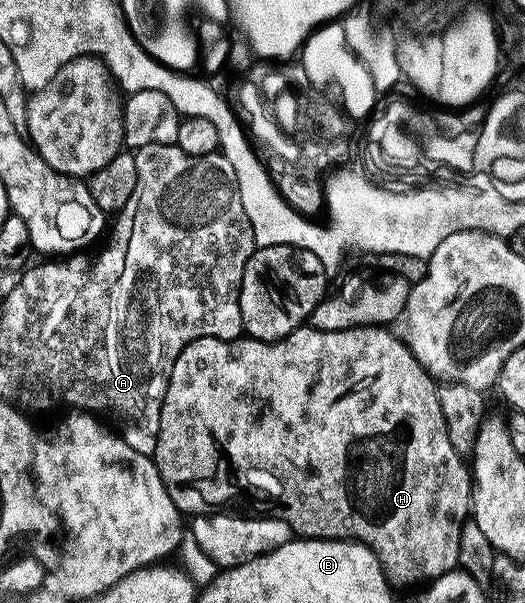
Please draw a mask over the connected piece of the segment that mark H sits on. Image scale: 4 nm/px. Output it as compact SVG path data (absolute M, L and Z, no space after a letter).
M375 325L342 331L301 327L278 341L223 341L217 337L199 337L181 351L172 368L172 374L168 376L156 436L156 470L181 514L199 514L204 497L212 497L216 493L216 472L224 473L229 469L242 488L249 489L252 493L265 493L280 504L274 509L275 516L285 521L292 528L293 534L318 541L360 542L378 559L389 586L416 585L419 581L428 583L443 573L453 572L459 566L459 536L462 535L462 527L469 516L474 492L469 466L467 469L456 454L456 445L452 442L455 440L448 431L448 420L444 418L442 397L440 401L436 388L437 382L421 367L416 356L397 340L395 334L387 328Z

